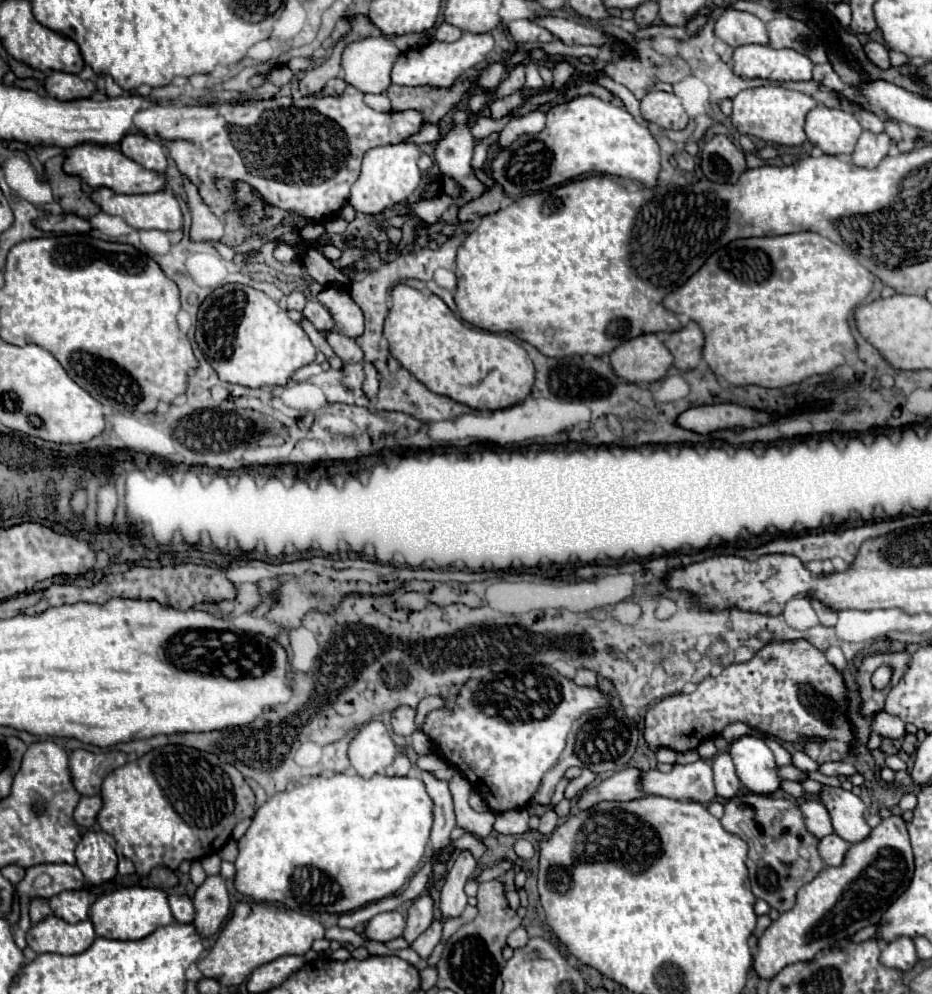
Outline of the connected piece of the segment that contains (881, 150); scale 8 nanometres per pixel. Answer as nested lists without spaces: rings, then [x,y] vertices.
[[[865,130],[857,140],[855,152],[851,154],[853,164],[863,168],[875,168],[889,154],[889,146],[891,146],[891,138],[885,132],[873,134]]]

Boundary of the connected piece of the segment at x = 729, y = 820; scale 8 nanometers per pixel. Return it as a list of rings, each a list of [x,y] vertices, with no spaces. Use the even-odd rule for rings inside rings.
[[[741,794],[725,802],[721,824],[727,832],[737,834],[749,846],[747,870],[755,898],[765,900],[781,914],[793,908],[797,890],[825,868],[825,862],[817,850],[819,840],[805,830],[801,810],[791,800],[761,794]]]

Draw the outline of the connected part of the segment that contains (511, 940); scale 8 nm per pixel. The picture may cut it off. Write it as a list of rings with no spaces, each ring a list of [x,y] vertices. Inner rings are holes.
[[[517,928],[517,930],[513,930],[511,934],[509,934],[509,938],[507,938],[507,944],[515,950],[515,948],[521,948],[521,946],[525,946],[527,944],[527,940],[529,940],[529,936],[527,936],[527,932],[525,932],[525,928]]]

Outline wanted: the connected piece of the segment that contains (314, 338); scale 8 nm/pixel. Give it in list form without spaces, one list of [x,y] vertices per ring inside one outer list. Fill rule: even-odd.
[[[303,318],[301,320],[301,328],[307,332],[307,336],[311,338],[311,342],[313,342],[313,346],[315,348],[319,348],[323,354],[325,354],[325,358],[329,360],[329,364],[331,364],[331,368],[341,368],[343,366],[343,362],[341,362],[341,358],[337,358],[337,354],[333,352],[333,348],[327,344],[327,340],[325,340],[325,336],[307,320],[307,318]]]

